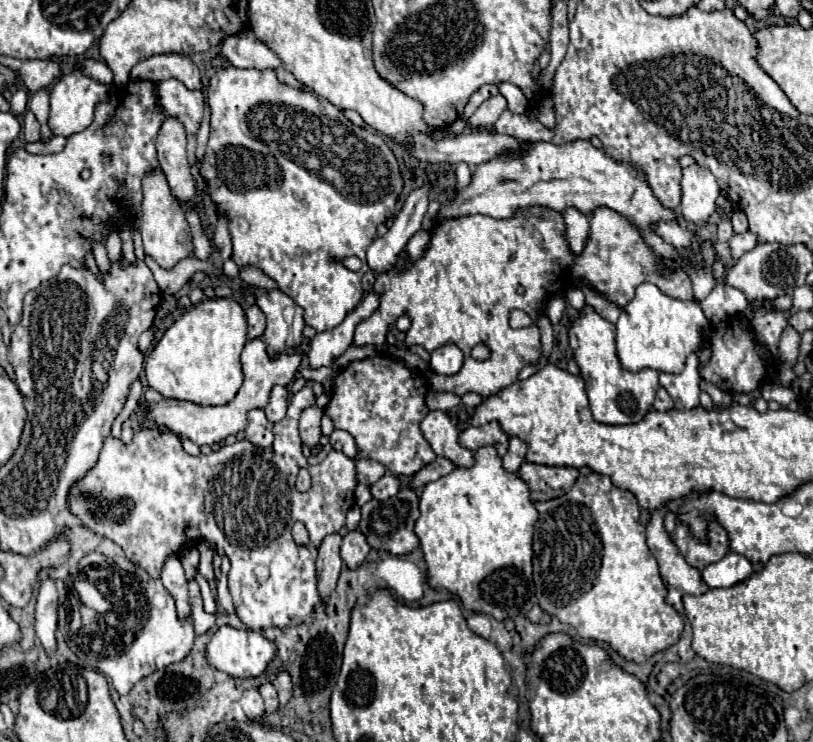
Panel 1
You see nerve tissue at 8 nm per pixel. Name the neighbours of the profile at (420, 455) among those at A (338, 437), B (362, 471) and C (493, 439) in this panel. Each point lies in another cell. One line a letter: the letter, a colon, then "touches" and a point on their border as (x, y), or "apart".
A: touches (353, 438)
B: touches (375, 461)
C: apart

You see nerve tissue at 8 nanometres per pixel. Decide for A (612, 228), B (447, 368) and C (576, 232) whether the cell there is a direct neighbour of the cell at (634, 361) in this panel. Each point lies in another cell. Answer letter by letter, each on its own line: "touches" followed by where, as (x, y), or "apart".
A: touches (660, 290)
B: apart
C: apart

